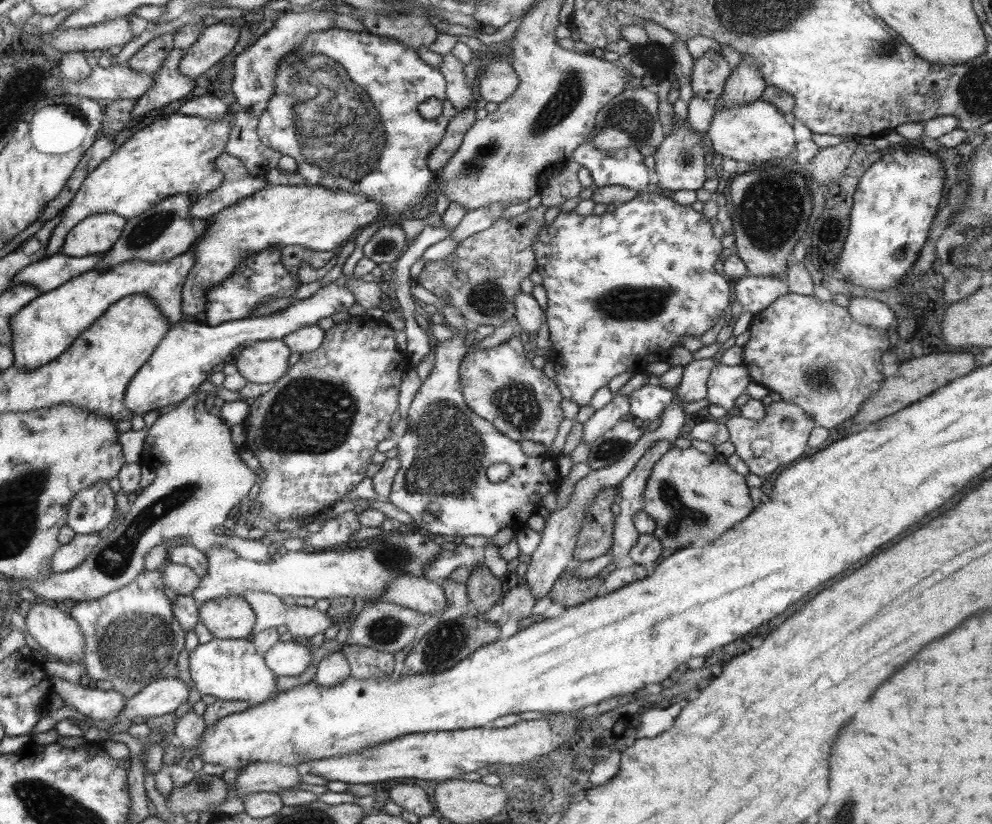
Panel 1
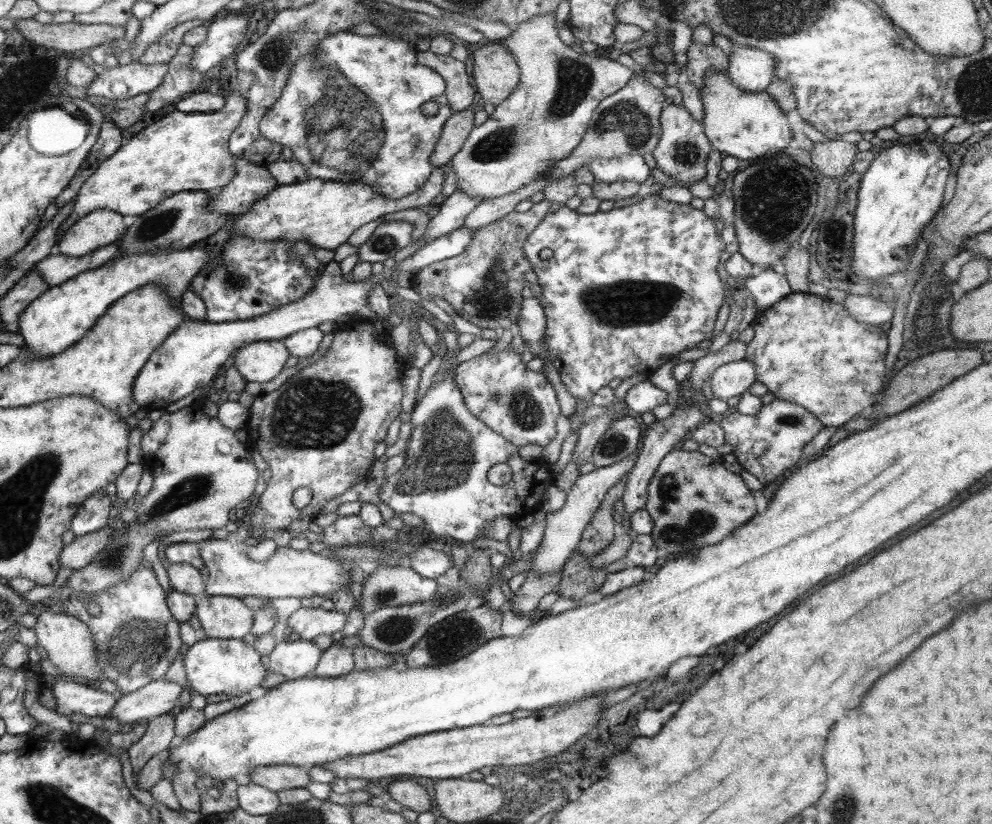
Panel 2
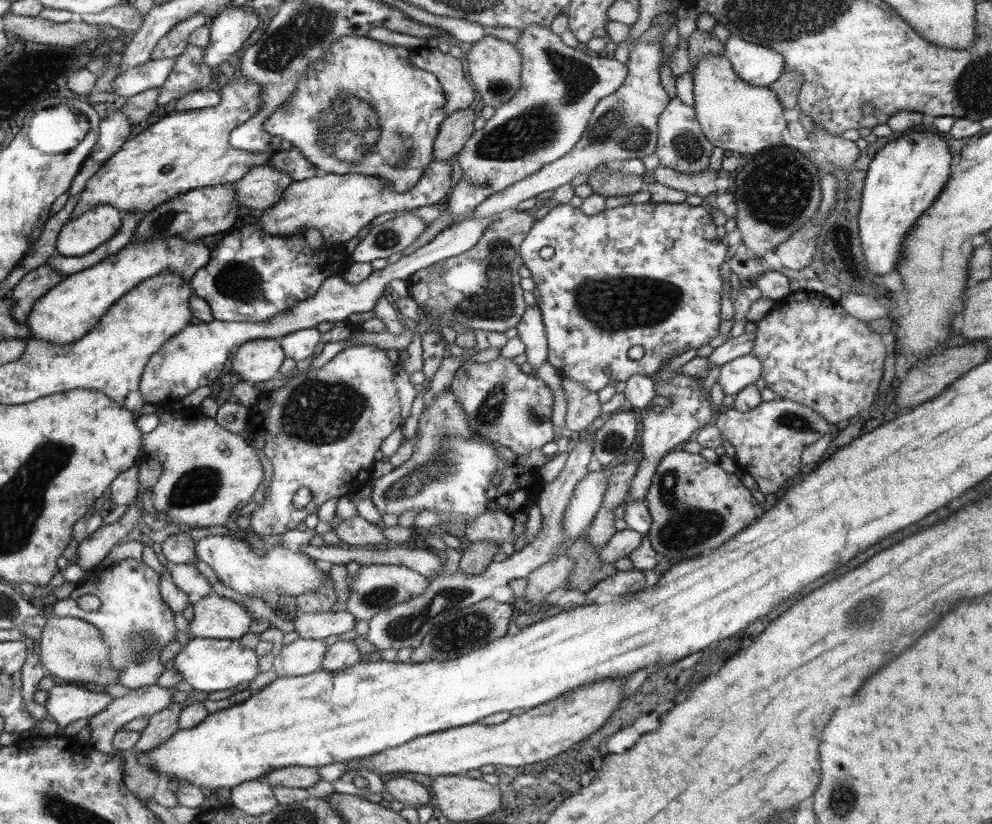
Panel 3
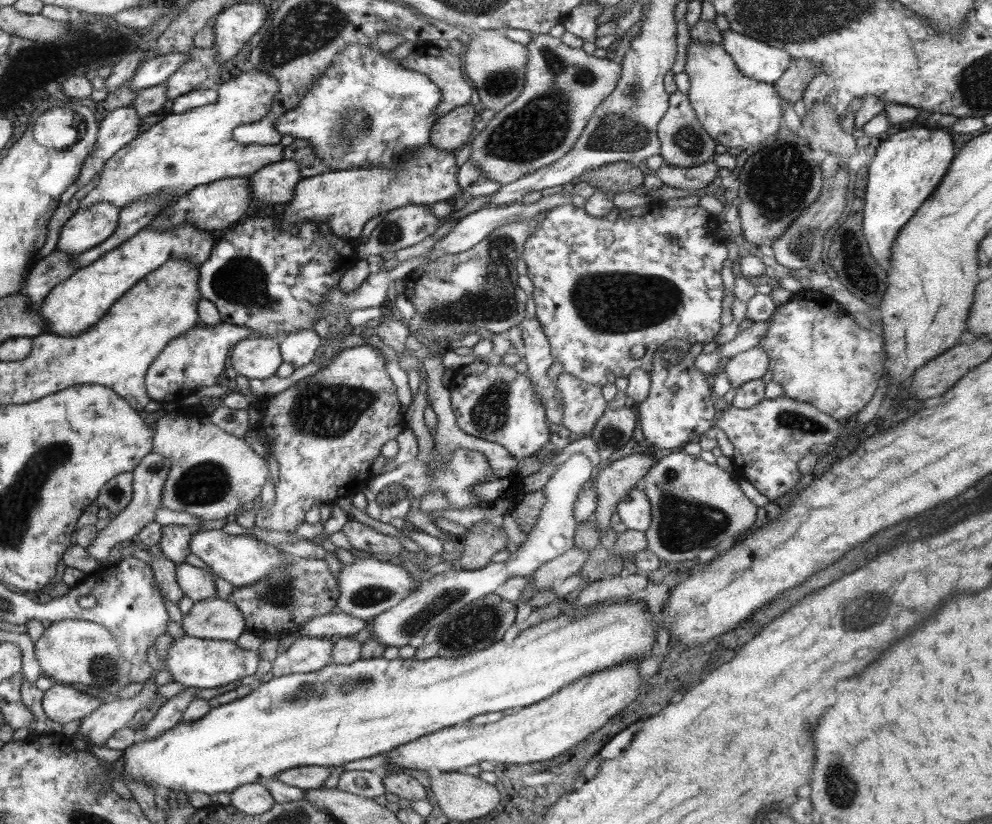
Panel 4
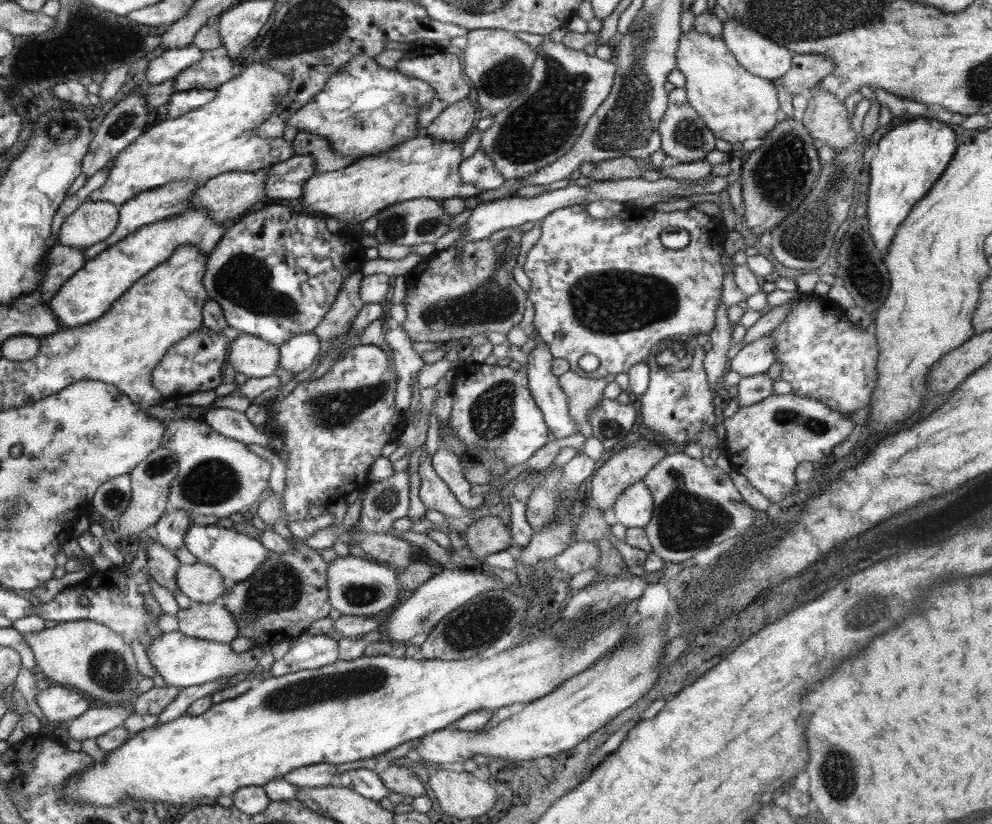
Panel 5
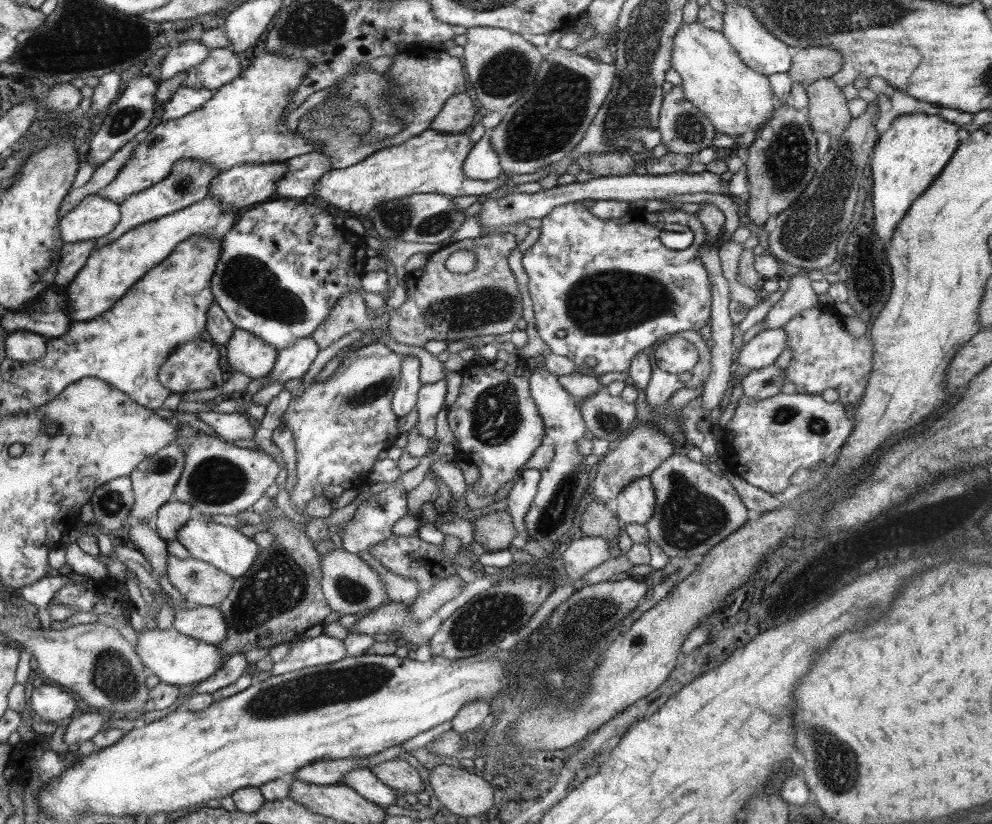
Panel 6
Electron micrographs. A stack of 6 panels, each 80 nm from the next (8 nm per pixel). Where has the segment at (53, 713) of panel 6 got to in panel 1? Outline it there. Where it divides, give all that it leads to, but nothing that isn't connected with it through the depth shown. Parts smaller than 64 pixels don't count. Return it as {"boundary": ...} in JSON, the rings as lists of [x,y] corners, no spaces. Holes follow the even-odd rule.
{"boundary":[[[52,678],[54,692],[64,698],[65,706],[74,708],[94,721],[111,722],[121,716],[126,698],[114,690],[104,692],[97,688],[84,688],[62,678]]]}

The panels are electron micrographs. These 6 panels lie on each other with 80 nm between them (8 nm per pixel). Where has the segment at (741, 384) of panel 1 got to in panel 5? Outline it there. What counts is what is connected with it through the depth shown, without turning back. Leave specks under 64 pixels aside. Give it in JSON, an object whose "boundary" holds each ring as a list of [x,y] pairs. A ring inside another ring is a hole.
{"boundary":[[[766,335],[744,347],[730,360],[729,370],[739,372],[742,377],[764,374],[775,362],[775,340]]]}

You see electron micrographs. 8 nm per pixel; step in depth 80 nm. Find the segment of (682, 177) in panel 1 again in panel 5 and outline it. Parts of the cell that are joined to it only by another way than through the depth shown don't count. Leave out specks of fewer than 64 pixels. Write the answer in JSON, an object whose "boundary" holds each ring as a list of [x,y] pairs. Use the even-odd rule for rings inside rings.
{"boundary":[[[684,87],[674,88],[669,92],[668,106],[660,121],[658,132],[661,136],[661,148],[666,156],[678,159],[680,163],[694,162],[705,158],[715,149],[716,137],[705,125],[704,119],[690,106]]]}

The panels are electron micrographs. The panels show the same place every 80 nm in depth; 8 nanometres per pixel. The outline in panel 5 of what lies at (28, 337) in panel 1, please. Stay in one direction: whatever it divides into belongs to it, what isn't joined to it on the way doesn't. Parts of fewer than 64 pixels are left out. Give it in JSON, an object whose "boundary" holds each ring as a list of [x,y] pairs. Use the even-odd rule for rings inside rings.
{"boundary":[[[204,208],[187,210],[176,218],[168,218],[136,230],[96,258],[88,260],[83,269],[74,273],[48,301],[60,321],[60,331],[70,330],[104,317],[107,310],[122,297],[131,286],[156,266],[163,265],[180,246],[196,246],[209,256],[224,238],[226,226],[214,222]]]}

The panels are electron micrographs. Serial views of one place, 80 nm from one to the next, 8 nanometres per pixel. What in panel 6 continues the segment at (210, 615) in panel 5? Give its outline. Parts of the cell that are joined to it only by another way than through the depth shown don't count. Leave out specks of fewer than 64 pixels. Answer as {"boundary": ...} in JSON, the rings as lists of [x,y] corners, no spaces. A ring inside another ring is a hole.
{"boundary":[[[196,606],[190,609],[177,609],[173,628],[192,638],[202,639],[208,644],[226,640],[229,625],[226,615],[218,606]]]}

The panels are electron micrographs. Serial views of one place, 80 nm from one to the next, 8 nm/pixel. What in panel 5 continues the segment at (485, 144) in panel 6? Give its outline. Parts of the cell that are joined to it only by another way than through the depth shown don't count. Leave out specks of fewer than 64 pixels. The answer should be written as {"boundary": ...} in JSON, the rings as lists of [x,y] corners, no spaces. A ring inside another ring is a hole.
{"boundary":[[[482,147],[460,163],[459,175],[464,182],[480,188],[482,192],[496,190],[505,182],[500,171]]]}

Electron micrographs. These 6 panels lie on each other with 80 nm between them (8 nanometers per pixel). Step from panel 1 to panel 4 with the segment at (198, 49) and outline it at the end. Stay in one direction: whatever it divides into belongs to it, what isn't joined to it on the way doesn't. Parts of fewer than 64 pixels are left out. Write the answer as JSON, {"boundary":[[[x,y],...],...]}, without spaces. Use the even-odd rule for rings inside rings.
{"boundary":[[[264,3],[233,4],[216,17],[212,27],[215,32],[217,61],[230,60],[254,36],[267,20],[267,8]]]}

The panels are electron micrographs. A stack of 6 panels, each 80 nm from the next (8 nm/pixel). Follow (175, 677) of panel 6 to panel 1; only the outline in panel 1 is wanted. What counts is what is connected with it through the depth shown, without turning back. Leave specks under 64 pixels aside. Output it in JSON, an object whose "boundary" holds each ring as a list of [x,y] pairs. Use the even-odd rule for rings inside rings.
{"boundary":[[[213,638],[204,644],[199,643],[189,652],[188,672],[194,682],[194,688],[201,695],[214,696],[218,700],[246,700],[252,706],[264,704],[276,696],[275,672],[267,666],[265,655],[256,650],[255,643],[249,639],[219,639]]]}

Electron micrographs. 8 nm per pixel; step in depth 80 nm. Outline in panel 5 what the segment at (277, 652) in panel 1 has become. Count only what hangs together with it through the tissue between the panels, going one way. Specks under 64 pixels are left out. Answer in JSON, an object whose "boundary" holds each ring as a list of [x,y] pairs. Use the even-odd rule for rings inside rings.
{"boundary":[[[307,632],[294,637],[282,660],[272,664],[270,674],[275,678],[300,670],[316,670],[339,660],[339,641],[336,635],[311,635]]]}

